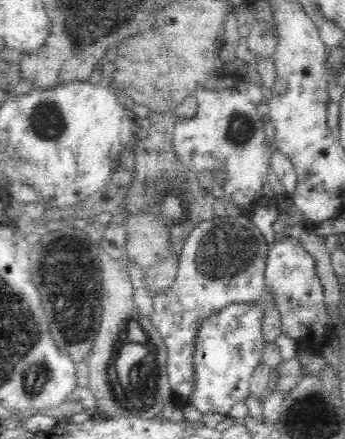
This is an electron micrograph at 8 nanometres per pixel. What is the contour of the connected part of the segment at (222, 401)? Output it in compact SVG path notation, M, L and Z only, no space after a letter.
M261 300L255 304L229 304L213 316L201 320L193 354L195 388L191 402L202 414L217 412L227 415L235 404L250 395L249 380L257 364L262 361L267 343L262 333L263 316L265 303Z

